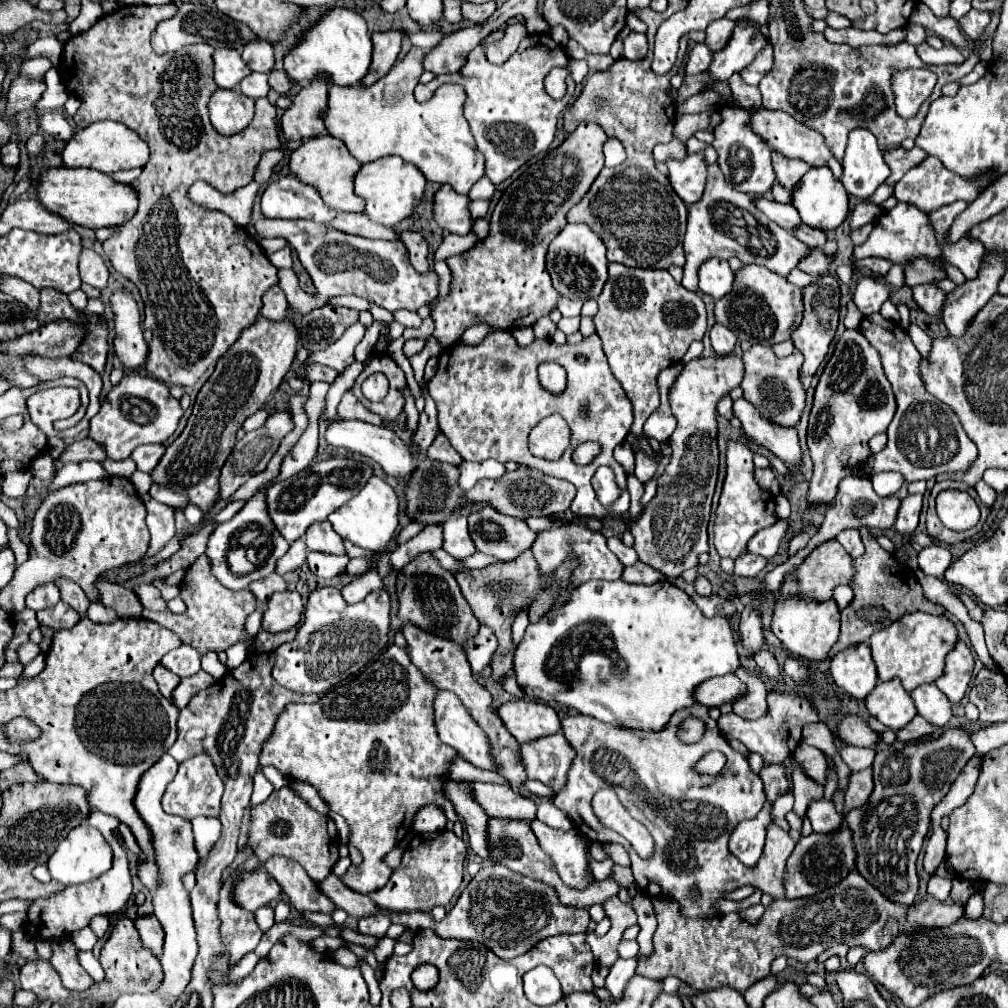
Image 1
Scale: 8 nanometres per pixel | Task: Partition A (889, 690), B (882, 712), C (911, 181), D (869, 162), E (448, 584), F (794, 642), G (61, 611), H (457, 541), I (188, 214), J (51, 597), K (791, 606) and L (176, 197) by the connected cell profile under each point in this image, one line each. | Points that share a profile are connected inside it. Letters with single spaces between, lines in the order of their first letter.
A B
C
D
E
F K
G
H
I L
J

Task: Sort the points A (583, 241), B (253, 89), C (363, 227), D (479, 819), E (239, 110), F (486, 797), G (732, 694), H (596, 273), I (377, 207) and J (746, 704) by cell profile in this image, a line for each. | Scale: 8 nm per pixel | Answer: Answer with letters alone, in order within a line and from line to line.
A H
B
C
D
E
F
G
I
J

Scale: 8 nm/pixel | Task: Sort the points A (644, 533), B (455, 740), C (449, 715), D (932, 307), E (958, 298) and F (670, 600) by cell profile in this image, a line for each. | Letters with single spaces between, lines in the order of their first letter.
A
B C
D
E
F

